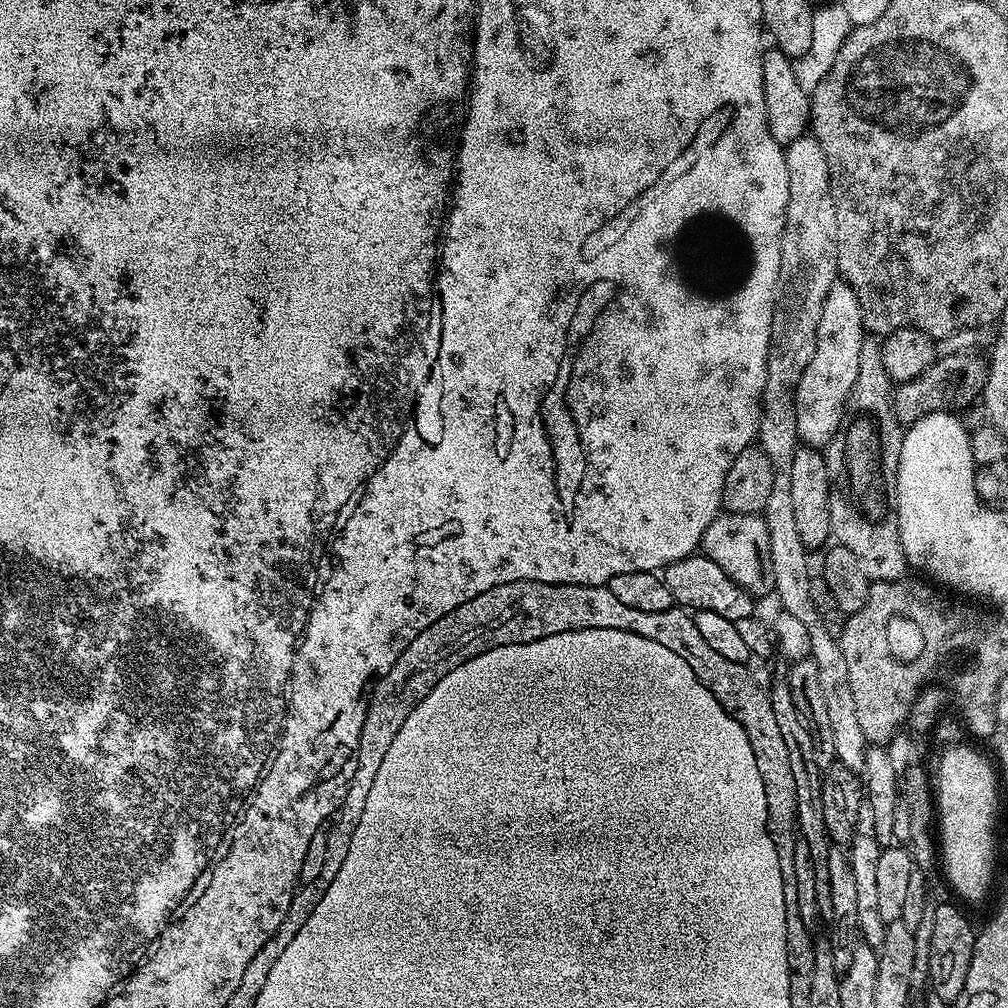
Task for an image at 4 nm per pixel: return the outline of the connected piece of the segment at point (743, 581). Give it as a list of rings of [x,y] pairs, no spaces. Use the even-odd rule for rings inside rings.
[[[727,510],[706,526],[706,534],[700,540],[703,555],[710,558],[710,562],[718,562],[722,570],[742,590],[746,590],[753,598],[760,596],[771,597],[776,591],[774,586],[774,570],[770,556],[770,530],[766,526],[763,515],[738,514]]]

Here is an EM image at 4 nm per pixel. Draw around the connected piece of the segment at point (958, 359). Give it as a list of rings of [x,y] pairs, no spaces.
[[[972,350],[960,351],[953,356],[940,356],[936,363],[931,364],[918,378],[905,384],[896,384],[892,393],[892,409],[900,419],[901,425],[913,424],[918,418],[935,412],[946,412],[956,408],[967,409],[981,399],[988,365],[985,357],[975,356]]]

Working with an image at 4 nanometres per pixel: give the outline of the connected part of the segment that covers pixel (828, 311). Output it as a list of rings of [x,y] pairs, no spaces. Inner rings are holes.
[[[832,284],[826,302],[822,302],[814,358],[810,358],[810,366],[806,366],[796,391],[796,434],[801,445],[824,450],[838,434],[854,378],[858,378],[858,353],[865,338],[858,294],[854,294],[849,284]]]

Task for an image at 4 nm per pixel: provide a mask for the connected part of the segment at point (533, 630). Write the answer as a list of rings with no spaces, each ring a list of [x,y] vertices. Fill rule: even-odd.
[[[533,580],[506,582],[502,586],[494,586],[470,598],[470,602],[462,602],[462,606],[438,618],[438,622],[426,626],[426,630],[422,630],[422,634],[418,634],[418,638],[414,638],[414,642],[410,642],[406,650],[402,650],[398,662],[390,666],[388,673],[371,685],[370,695],[366,700],[362,730],[358,738],[354,778],[348,787],[352,792],[352,800],[346,800],[340,820],[348,820],[348,816],[360,816],[360,807],[364,804],[366,790],[372,784],[372,776],[376,776],[376,764],[380,764],[380,760],[390,747],[390,742],[394,742],[398,726],[406,722],[406,713],[414,710],[416,703],[426,694],[430,694],[432,687],[442,678],[446,678],[450,670],[498,646],[538,642],[550,638],[550,634],[562,634],[583,628],[618,630],[619,612],[624,612],[626,627],[622,629],[623,632],[636,634],[640,631],[642,638],[648,640],[648,644],[655,642],[665,650],[673,648],[674,641],[666,634],[660,633],[658,629],[652,628],[656,622],[676,624],[688,618],[684,624],[685,630],[689,634],[695,633],[696,630],[695,619],[690,618],[687,611],[676,606],[668,612],[643,612],[634,610],[630,606],[622,606],[618,598],[610,594],[607,586],[591,588],[577,584],[547,584]]]

